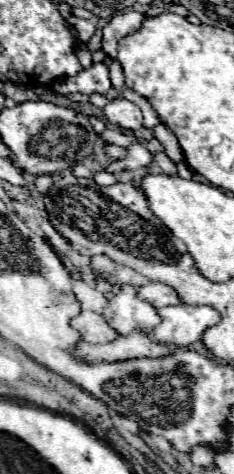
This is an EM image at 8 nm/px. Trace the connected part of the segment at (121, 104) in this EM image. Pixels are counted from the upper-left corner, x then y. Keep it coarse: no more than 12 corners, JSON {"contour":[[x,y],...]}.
{"contour":[[124,97],[108,101],[102,111],[118,127],[142,127],[140,107]]}

